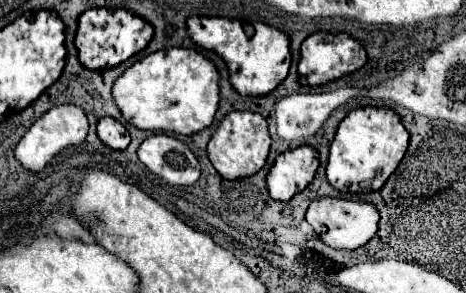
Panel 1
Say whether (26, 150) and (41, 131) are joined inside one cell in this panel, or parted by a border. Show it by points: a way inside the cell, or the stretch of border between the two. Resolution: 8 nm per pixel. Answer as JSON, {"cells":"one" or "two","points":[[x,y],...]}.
{"cells":"one","points":[[33,141]]}

